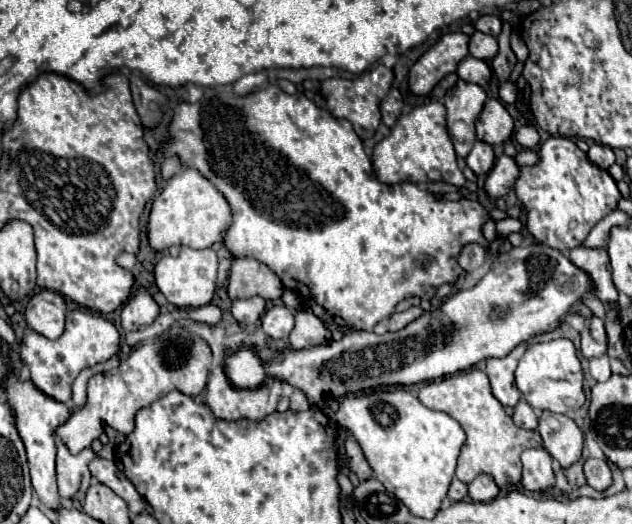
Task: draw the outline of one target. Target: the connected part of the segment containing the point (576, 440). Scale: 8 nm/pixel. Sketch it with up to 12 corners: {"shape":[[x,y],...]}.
{"shape":[[543,411],[543,447],[561,467],[581,459],[581,429],[571,417]]}

